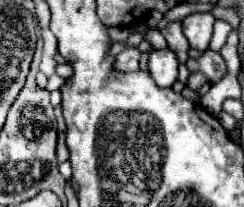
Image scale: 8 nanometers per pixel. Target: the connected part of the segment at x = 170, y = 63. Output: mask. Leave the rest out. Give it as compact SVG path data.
M159 49L149 55L149 73L157 87L165 89L177 81L177 57L171 49Z

